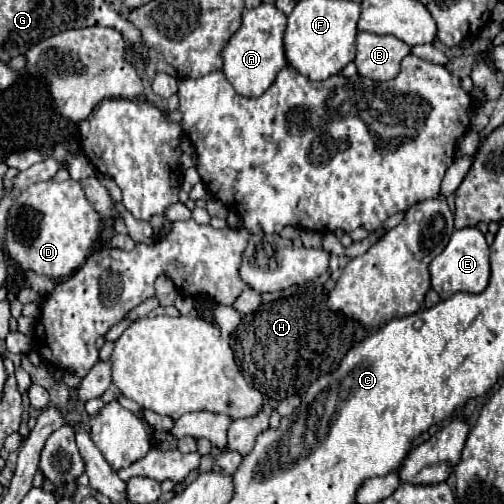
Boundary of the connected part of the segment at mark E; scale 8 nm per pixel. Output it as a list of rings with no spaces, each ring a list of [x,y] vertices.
[[[463,227],[457,229],[447,247],[439,257],[431,261],[431,285],[439,293],[441,299],[451,297],[457,291],[463,293],[481,293],[491,277],[491,267],[489,267],[489,245],[483,237],[483,233],[477,227]]]

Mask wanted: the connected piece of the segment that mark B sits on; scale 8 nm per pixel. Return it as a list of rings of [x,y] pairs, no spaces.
[[[357,33],[355,39],[355,65],[359,75],[389,81],[399,73],[401,59],[409,55],[409,45],[391,37],[391,35],[373,35],[373,33]]]

